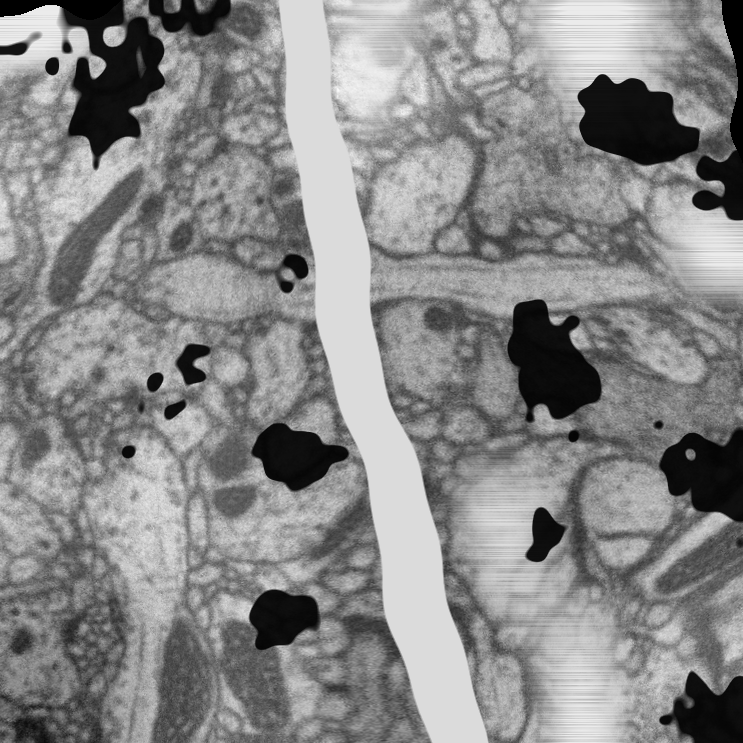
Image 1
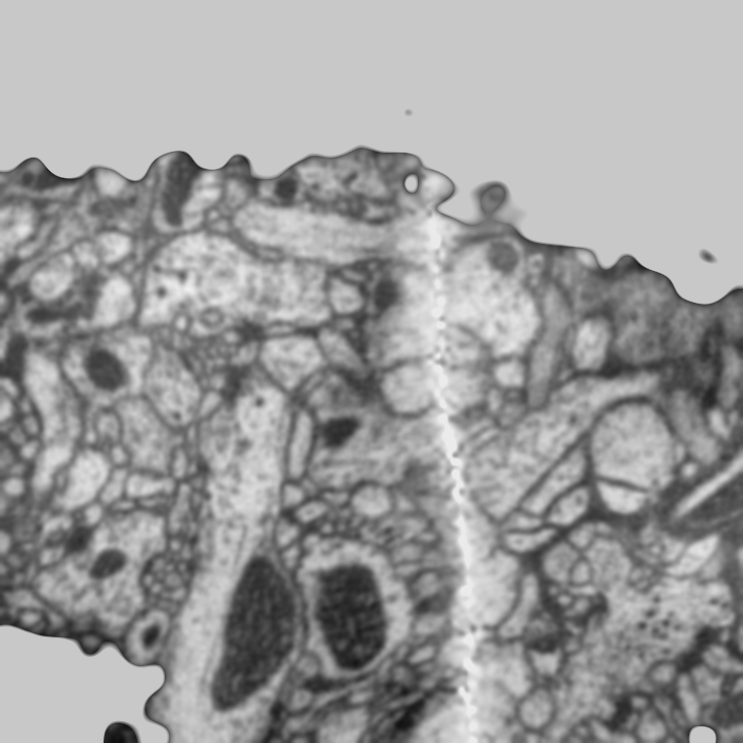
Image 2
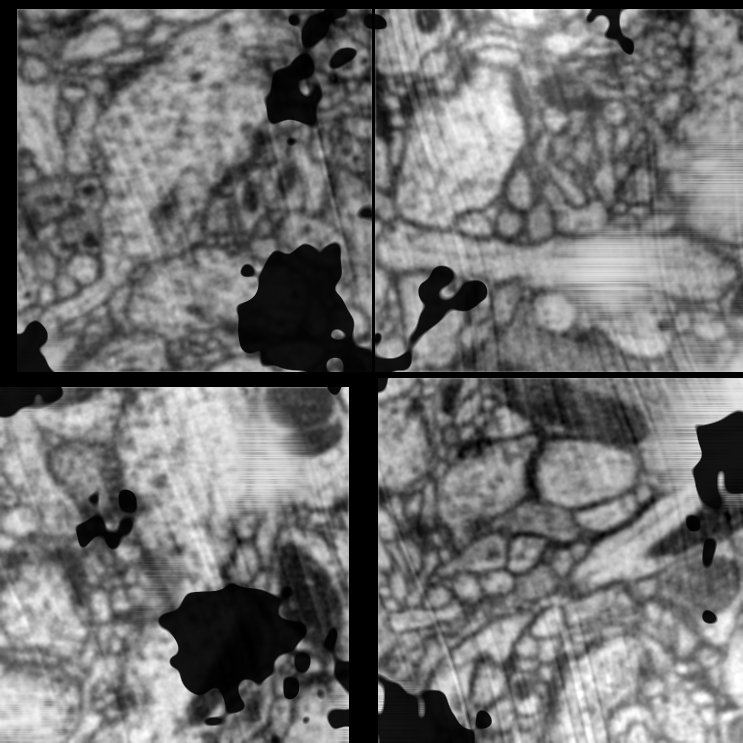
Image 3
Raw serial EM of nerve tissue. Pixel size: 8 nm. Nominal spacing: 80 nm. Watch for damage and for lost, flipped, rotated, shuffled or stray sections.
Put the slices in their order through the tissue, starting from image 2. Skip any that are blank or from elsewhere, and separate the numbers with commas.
2, 1, 3

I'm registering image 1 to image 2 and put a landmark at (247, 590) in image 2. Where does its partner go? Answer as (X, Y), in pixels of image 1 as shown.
(172, 645)

